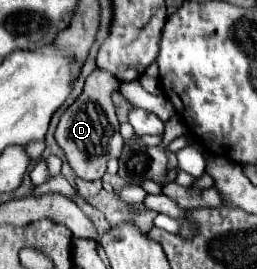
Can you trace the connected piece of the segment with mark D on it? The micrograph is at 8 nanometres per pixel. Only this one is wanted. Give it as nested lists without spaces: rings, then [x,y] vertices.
[[[96,69],[84,85],[82,95],[66,109],[66,113],[60,119],[60,125],[56,127],[54,139],[58,147],[64,151],[70,167],[74,169],[76,177],[86,181],[98,181],[106,173],[106,163],[112,157],[118,157],[122,151],[122,137],[114,137],[118,133],[118,119],[114,113],[112,93],[118,91],[120,81],[114,79],[108,71]]]

